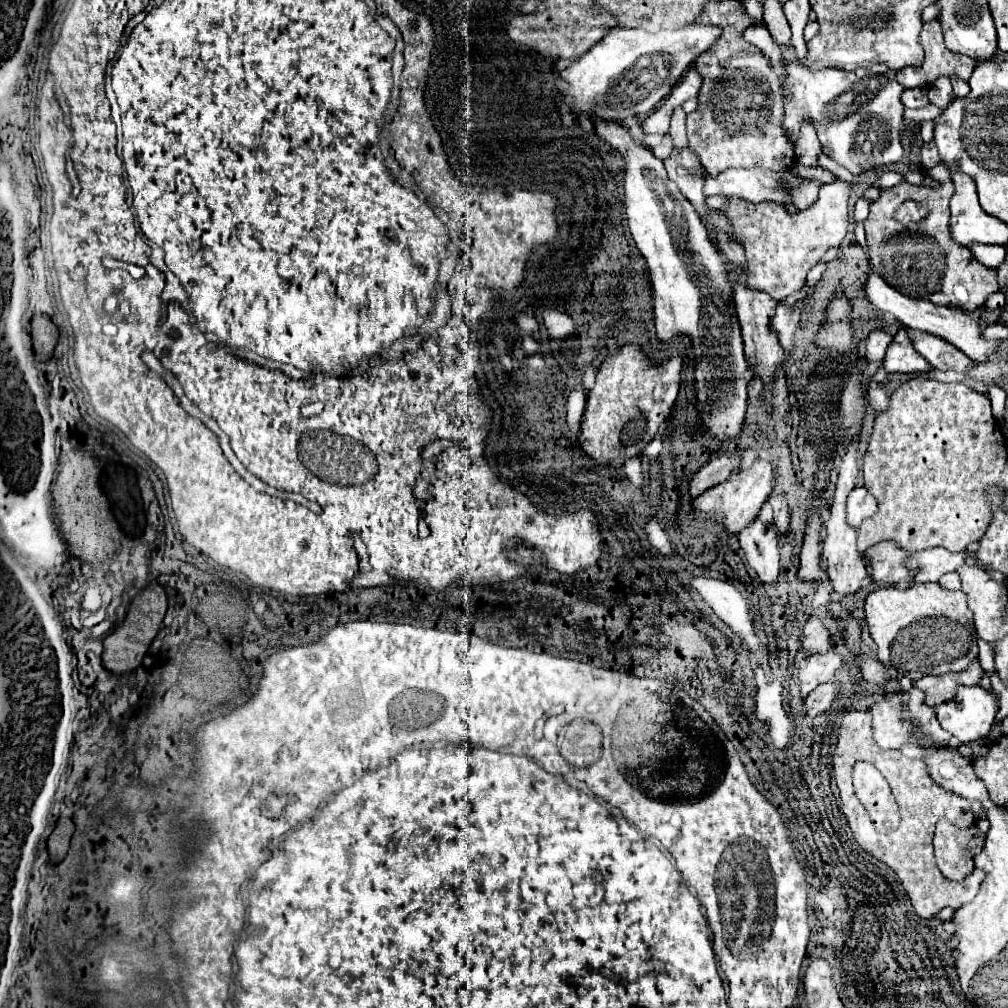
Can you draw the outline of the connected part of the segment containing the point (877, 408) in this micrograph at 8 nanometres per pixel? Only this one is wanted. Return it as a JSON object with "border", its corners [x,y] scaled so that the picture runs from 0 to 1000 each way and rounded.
{"border":[[[864,384],[862,386],[862,400],[864,400],[868,412],[880,408],[880,404],[882,404],[882,390],[880,390],[880,386],[876,386],[876,384]]]}

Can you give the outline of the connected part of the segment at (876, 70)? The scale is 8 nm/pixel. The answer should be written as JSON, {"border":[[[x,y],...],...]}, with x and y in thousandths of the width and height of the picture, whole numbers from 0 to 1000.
{"border":[[[779,63],[779,66],[783,94],[779,96],[777,130],[785,140],[791,138],[797,118],[803,116],[811,128],[816,152],[846,174],[896,158],[894,128],[898,124],[898,106],[892,98],[896,86],[890,82],[888,70],[882,70],[876,63],[848,70],[803,70],[797,63]]]}

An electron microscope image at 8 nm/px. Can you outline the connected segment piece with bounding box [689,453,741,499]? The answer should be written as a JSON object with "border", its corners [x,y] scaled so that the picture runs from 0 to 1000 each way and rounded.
{"border":[[[719,449],[719,451],[709,453],[707,457],[703,457],[699,463],[695,463],[684,477],[686,495],[693,493],[707,481],[713,481],[715,477],[719,477],[725,471],[725,467],[729,463],[733,463],[733,457],[735,457],[735,449]]]}

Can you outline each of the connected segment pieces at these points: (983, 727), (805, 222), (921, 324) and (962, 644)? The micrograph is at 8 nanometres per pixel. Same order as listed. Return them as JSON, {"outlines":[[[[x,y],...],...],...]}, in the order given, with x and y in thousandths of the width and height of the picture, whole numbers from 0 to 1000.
{"outlines":[[[[971,680],[951,682],[943,697],[934,697],[930,707],[932,719],[949,731],[953,737],[973,735],[981,729],[989,707],[991,689],[977,686]]],[[[826,180],[814,184],[813,197],[799,209],[789,213],[781,211],[771,201],[743,201],[733,195],[721,195],[721,203],[713,205],[725,225],[727,237],[737,243],[741,261],[731,271],[733,281],[763,291],[765,295],[781,295],[799,283],[801,271],[811,263],[816,251],[832,245],[842,223],[842,182]]],[[[862,269],[860,273],[860,281],[858,281],[858,293],[862,297],[862,301],[866,305],[870,305],[874,311],[886,313],[890,318],[894,318],[900,324],[910,324],[912,328],[922,328],[926,332],[932,332],[934,336],[941,338],[943,342],[947,342],[949,346],[953,346],[961,356],[969,358],[969,360],[983,360],[989,354],[989,344],[993,342],[993,338],[979,338],[973,332],[973,324],[963,318],[955,309],[951,307],[943,307],[943,305],[930,305],[922,299],[916,297],[904,297],[894,293],[892,289],[888,289],[886,285],[882,285],[868,269]]],[[[932,578],[906,580],[902,584],[872,584],[862,588],[858,598],[858,616],[862,614],[862,630],[870,640],[870,654],[888,664],[892,670],[904,676],[920,670],[932,670],[936,666],[955,666],[959,658],[969,652],[969,630],[965,630],[965,608],[959,602],[955,586],[939,586]]]]}

